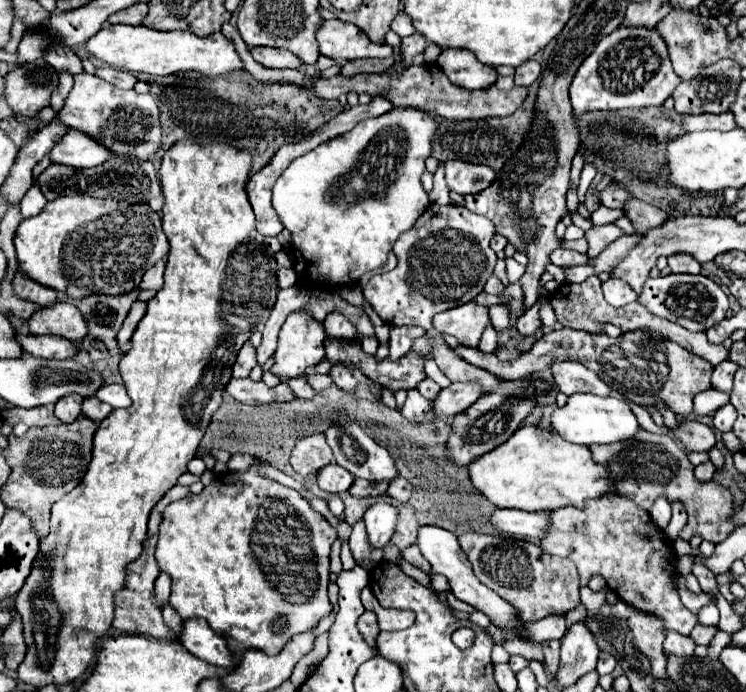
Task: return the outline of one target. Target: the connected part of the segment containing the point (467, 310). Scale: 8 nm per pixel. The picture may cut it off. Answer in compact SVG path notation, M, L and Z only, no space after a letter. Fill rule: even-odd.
M474 301L438 313L432 323L440 335L454 335L464 347L478 347L480 335L490 321L488 309Z

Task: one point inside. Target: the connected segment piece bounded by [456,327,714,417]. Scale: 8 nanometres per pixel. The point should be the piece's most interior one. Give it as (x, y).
(648, 369)

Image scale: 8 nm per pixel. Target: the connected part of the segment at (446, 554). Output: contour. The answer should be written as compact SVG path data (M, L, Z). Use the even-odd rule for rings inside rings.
M424 525L418 529L418 543L416 543L422 551L422 555L430 561L432 565L432 573L440 573L448 579L452 593L456 595L456 599L472 605L474 609L482 611L496 629L500 631L512 631L518 633L518 637L528 637L528 631L524 627L524 623L520 623L520 619L516 617L516 609L512 609L512 605L508 605L508 601L504 601L502 597L498 597L498 593L492 593L492 589L488 589L486 585L482 585L476 575L472 573L470 561L464 557L464 551L458 545L458 539L440 527L432 527L432 525Z

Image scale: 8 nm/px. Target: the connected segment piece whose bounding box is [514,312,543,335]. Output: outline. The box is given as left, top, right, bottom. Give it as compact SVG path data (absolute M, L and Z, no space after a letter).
M524 313L518 321L516 321L516 331L520 333L520 335L531 335L536 331L536 329L542 327L542 322L540 320L540 325L538 323L532 323L532 317L530 317L530 313Z

